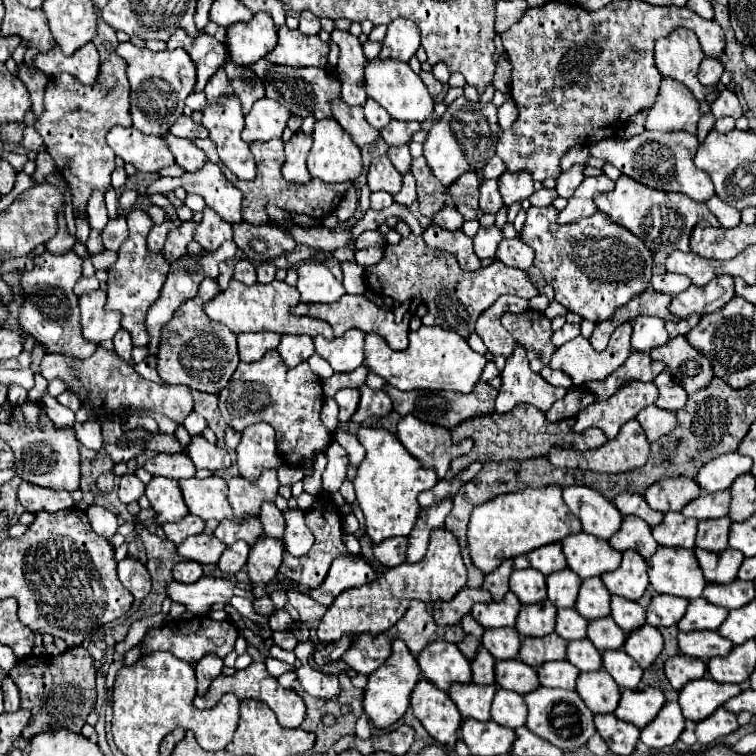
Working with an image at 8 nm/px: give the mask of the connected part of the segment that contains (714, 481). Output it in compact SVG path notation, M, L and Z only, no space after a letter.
M726 453L722 457L716 457L712 461L708 461L704 465L704 469L700 469L696 483L706 491L706 493L716 493L716 491L724 491L730 489L730 485L734 483L736 477L750 473L752 469L752 459L744 457L740 453Z

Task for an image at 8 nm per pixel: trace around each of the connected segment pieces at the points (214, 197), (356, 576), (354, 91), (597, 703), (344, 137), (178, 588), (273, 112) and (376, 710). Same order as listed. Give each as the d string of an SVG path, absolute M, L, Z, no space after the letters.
M206 163L196 173L184 173L182 177L166 177L162 179L162 187L156 179L148 191L150 193L168 193L178 187L186 189L186 193L200 195L210 209L214 209L224 221L240 223L242 221L242 201L244 195L222 175L220 167L214 163Z
M340 555L332 563L324 583L318 589L312 589L310 593L312 593L312 599L316 599L320 605L330 607L332 601L342 591L372 583L376 577L378 577L378 573L372 569L372 565L364 557Z
M332 31L332 41L340 47L338 77L342 79L342 99L348 105L364 105L368 99L364 89L364 65L368 59L362 53L360 41L348 31Z
M604 669L580 673L576 691L592 713L614 713L620 701L620 689Z
M320 119L314 123L312 133L312 149L308 153L308 171L312 177L322 179L324 183L340 183L340 181L356 181L362 173L362 155L354 145L350 135L340 127L334 119Z
M202 577L200 581L190 585L172 581L166 587L168 597L174 603L182 603L192 615L204 615L210 611L212 605L226 603L232 597L232 591L234 585L228 579L218 577Z
M262 97L246 115L246 127L242 131L242 139L246 143L280 139L288 119L290 119L290 113L284 105Z
M394 641L392 655L386 659L384 665L380 665L378 671L374 671L368 677L368 685L364 691L364 713L372 719L376 729L386 729L400 717L404 717L410 705L410 693L418 681L420 681L420 667L416 665L416 657L408 651L404 641Z

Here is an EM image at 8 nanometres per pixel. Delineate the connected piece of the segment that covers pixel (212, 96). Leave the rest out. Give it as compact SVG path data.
M218 69L206 83L204 87L204 93L206 93L206 101L208 103L214 103L220 99L220 95L232 95L232 85L230 81L226 79L226 73L224 69Z

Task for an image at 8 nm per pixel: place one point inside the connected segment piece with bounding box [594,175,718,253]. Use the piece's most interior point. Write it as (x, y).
(664, 221)

